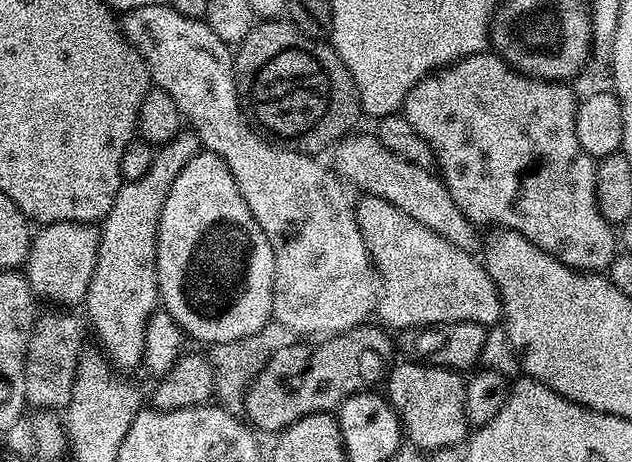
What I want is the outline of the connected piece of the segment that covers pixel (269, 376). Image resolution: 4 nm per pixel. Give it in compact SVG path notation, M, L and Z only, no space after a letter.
M371 322L359 324L353 330L328 336L316 343L319 344L316 348L310 348L307 342L285 343L246 387L241 405L242 411L247 411L246 419L256 429L278 434L309 414L331 412L350 396L374 389L375 376L382 377L385 372L383 360L390 358L391 348L393 352L393 340L382 327L373 325Z

